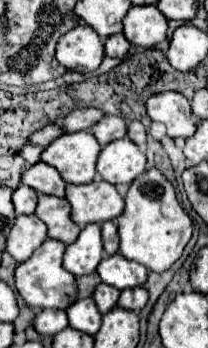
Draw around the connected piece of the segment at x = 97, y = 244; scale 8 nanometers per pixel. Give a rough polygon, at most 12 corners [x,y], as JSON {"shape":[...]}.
{"shape":[[86,224],[66,246],[64,268],[92,274],[102,260],[100,224]]}

